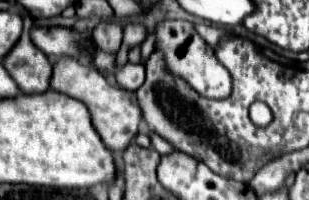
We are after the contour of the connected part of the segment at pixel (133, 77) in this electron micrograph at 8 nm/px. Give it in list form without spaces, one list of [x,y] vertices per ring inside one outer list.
[[[127,62],[121,70],[117,70],[115,80],[117,80],[117,84],[119,84],[121,88],[135,90],[135,88],[139,88],[139,86],[143,84],[143,80],[145,80],[145,66]]]

